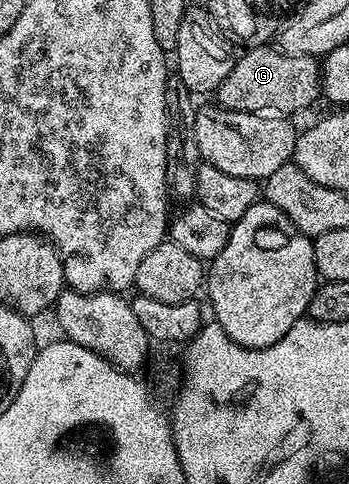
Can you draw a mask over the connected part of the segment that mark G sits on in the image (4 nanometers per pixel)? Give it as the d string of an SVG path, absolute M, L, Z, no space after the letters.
M257 45L237 56L234 71L222 79L214 97L219 108L233 109L239 113L293 115L299 109L306 108L315 93L317 96L321 92L322 81L317 73L317 58L294 57L276 47Z

